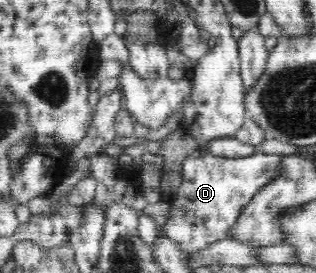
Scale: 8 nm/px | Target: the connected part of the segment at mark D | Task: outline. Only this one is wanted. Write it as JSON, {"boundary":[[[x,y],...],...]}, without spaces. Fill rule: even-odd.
{"boundary":[[[204,149],[193,151],[183,161],[183,179],[170,200],[170,214],[163,225],[163,236],[177,242],[183,252],[195,254],[216,241],[227,239],[235,228],[243,208],[263,185],[269,185],[279,175],[281,154],[256,154],[225,158]]]}

